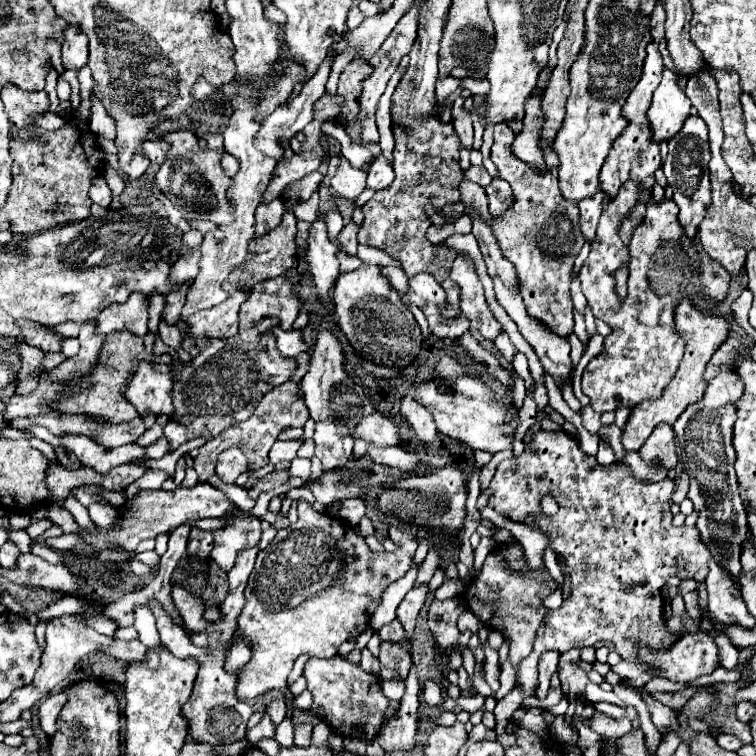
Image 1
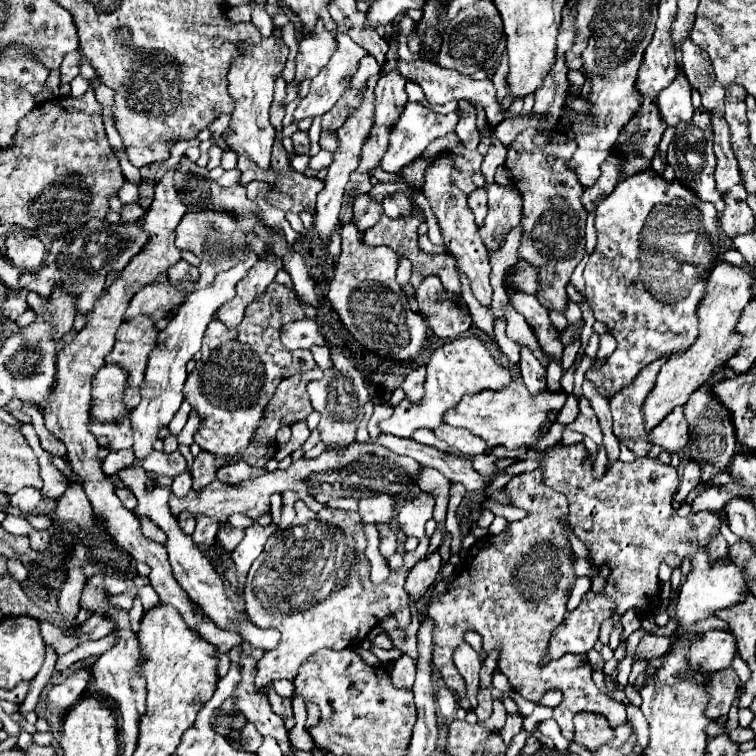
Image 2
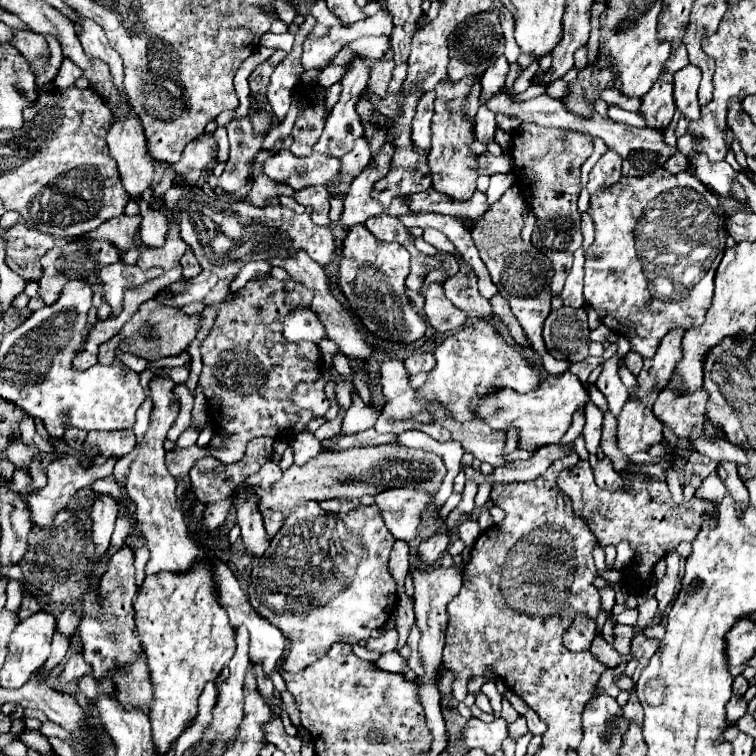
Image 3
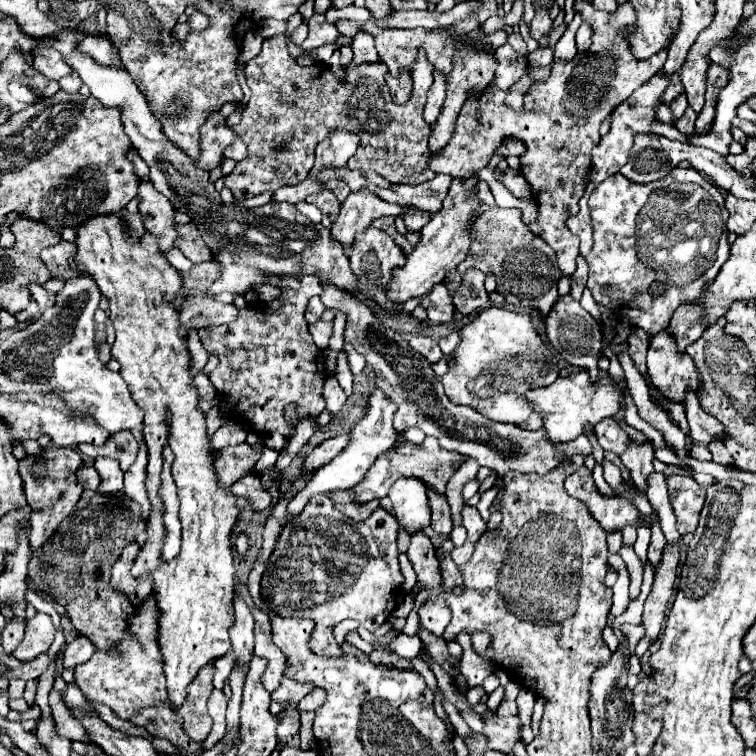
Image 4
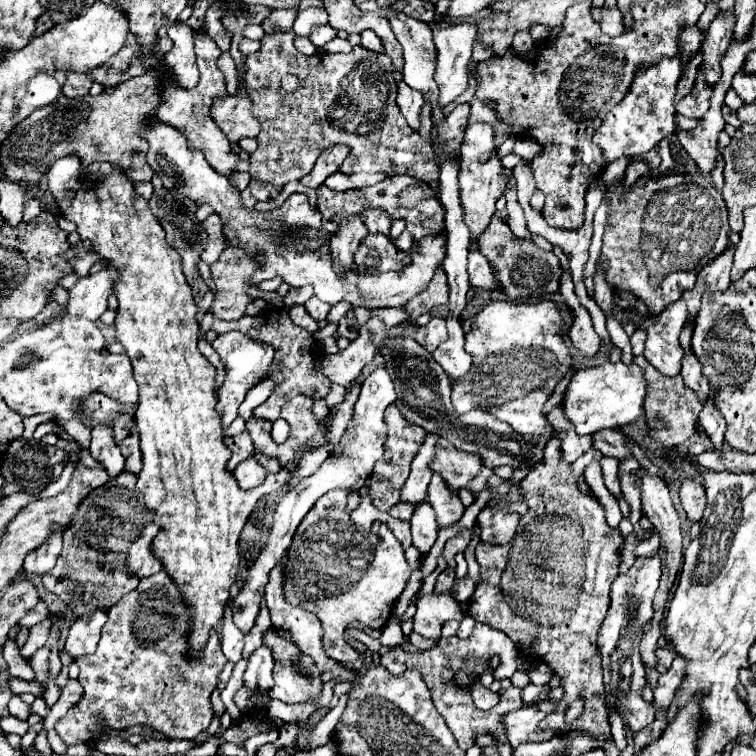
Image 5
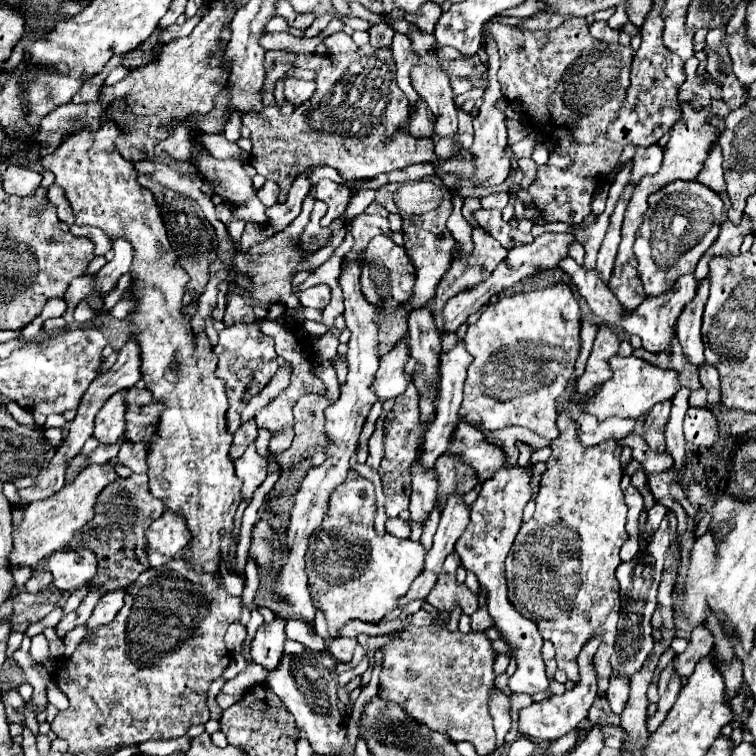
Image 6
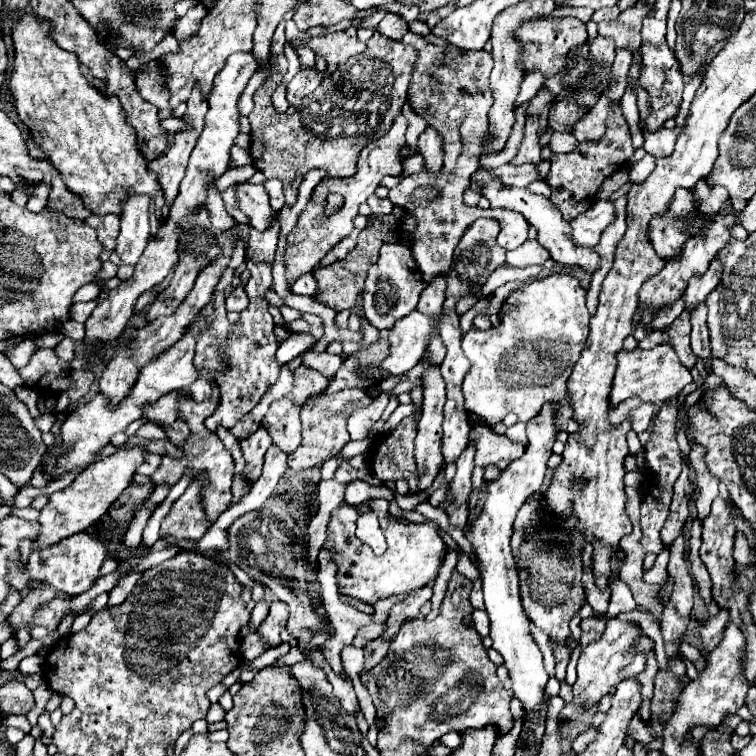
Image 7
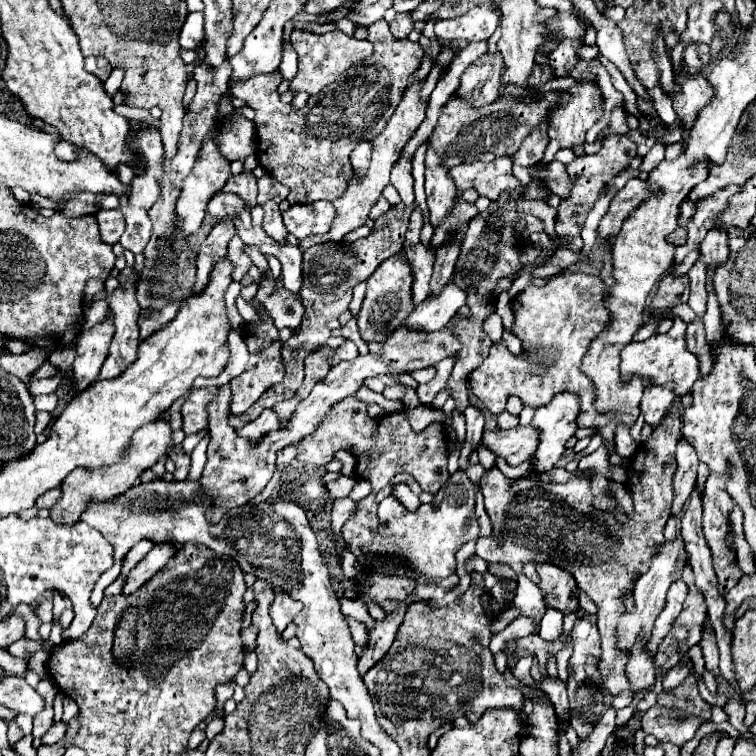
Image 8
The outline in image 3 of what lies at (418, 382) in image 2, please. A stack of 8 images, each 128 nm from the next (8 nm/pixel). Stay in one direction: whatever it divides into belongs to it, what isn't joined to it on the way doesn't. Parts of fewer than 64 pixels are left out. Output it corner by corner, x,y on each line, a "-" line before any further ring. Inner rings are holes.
416,352
410,358
406,358
406,368
410,370
412,376
422,370
432,370
434,366
436,366
434,352

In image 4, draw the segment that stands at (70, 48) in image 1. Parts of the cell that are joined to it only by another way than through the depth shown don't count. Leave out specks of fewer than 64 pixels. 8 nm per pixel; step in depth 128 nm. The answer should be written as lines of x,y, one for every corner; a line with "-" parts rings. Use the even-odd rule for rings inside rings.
76,74
64,76
64,78
60,80
60,88
66,90
68,94
76,94
76,92
80,90
80,86
82,86
82,80
80,80
80,76
76,76

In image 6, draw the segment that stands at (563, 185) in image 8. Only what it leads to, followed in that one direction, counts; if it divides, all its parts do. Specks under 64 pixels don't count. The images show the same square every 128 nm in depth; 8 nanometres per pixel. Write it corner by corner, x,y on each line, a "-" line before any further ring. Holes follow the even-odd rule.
364,44
358,48
358,52
352,54
324,56
294,56
290,52
282,54
280,50
270,50
265,54
265,66
264,88
260,92
264,110
244,114
242,124
250,128
250,164
258,174
280,186
280,198
288,196
288,188
292,186
296,174
300,176
302,172
318,164
336,168
344,180
362,180
374,178
378,174
388,174
416,162
432,162
436,164
436,174
444,180
444,184
452,192
460,192
460,196
464,198
484,198
494,192
508,192
512,186
519,186
523,179
522,170
518,168
500,186
474,186
473,163
454,158
440,160
434,154
432,138
416,140
402,134
398,120
408,118
408,100
402,92
398,92
400,88
396,84
396,62
392,60
390,48
372,48
370,44
-
291,66
316,70
316,92
310,100
298,106
290,118
286,118
276,108
274,89
275,83
-
394,130
398,132
398,136
390,144
384,144
386,138
394,134

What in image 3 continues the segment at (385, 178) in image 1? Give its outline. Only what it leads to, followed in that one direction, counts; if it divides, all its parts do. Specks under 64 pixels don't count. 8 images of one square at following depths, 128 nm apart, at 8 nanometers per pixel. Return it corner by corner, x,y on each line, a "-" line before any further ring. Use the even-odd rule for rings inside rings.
434,90
422,94
418,102
418,110
412,122
412,142
416,148
430,148
430,126
432,126
432,116
434,116
434,100
436,94

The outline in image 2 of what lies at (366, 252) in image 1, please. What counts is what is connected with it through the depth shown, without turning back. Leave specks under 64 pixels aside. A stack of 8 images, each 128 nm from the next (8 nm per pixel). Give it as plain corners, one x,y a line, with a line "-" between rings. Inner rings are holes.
404,256
400,258
400,262
396,272
396,280
403,287
406,283
409,283
409,279
411,277
412,272
412,264
411,262

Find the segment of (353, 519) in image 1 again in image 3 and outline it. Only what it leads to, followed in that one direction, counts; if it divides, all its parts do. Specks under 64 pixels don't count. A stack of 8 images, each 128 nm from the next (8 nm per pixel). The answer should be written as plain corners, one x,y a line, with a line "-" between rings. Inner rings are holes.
388,488
376,496
388,530
398,540
414,540
422,524
422,512
430,506
432,496
418,488

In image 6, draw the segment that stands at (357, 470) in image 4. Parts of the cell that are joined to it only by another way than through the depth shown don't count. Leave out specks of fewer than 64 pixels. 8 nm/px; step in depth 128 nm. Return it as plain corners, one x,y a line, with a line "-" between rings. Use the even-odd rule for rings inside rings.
406,334
404,340
396,344
396,348
392,348
380,358
380,368
372,384
372,390
378,394
378,400
394,398
406,390
408,374
404,368
408,358
410,358
410,348
408,348
408,334

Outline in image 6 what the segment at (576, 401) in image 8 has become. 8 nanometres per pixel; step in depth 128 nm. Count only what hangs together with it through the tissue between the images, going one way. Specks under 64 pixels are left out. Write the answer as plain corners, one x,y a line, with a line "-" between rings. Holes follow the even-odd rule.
532,464
526,466
504,466
496,476
488,478
482,484
482,490
476,502
470,506
472,516
464,534
456,542
456,552
462,560
462,566
474,572
480,584
486,588
486,606
494,620
494,628
500,632
500,638
510,646
510,652
516,656
516,672
510,676
510,688
514,692
538,694
548,688
546,666
542,658
542,636
532,620
524,618
514,604
508,600
508,584
504,560
508,550
522,526
522,510
532,498

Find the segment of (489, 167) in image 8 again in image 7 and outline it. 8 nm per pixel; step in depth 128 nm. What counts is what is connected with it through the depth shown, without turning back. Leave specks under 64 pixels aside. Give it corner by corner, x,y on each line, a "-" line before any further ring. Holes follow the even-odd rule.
478,168
474,174
472,174
472,180
474,184
478,184
482,196
486,196
490,202
492,202
492,208
506,208
506,210
516,210
520,212
536,230
538,230
538,242
550,252
550,256
556,260
556,262
564,262
564,264
576,264
576,266
582,266
586,268
588,272
594,272
598,268
598,254
594,248
588,248
588,246
576,246
572,244
572,230
570,230
570,224
562,220
560,216
560,210
544,196
538,196
538,194
532,194
528,188
514,188
514,186
504,186
500,176
492,174
490,170
486,168

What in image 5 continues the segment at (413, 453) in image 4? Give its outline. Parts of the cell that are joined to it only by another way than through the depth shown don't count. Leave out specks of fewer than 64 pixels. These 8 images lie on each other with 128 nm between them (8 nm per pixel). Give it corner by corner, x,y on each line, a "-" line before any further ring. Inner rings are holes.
440,440
438,452
430,468
434,472
440,472
450,488
460,490
474,476
480,474
480,470
484,468
484,462
482,462
482,456
476,456
472,452
460,452
458,448
452,448
448,440

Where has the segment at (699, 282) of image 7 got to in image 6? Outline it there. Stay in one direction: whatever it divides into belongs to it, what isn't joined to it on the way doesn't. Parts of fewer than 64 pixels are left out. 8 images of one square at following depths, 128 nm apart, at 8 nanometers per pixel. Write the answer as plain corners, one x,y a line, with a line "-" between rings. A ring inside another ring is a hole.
706,276
700,282
694,300
684,306
680,320
678,320
678,328
676,328
684,354
696,366
700,366
704,362
704,344
702,344
700,326
702,326
702,312
704,312
706,300
708,300
708,292
710,292
710,276

